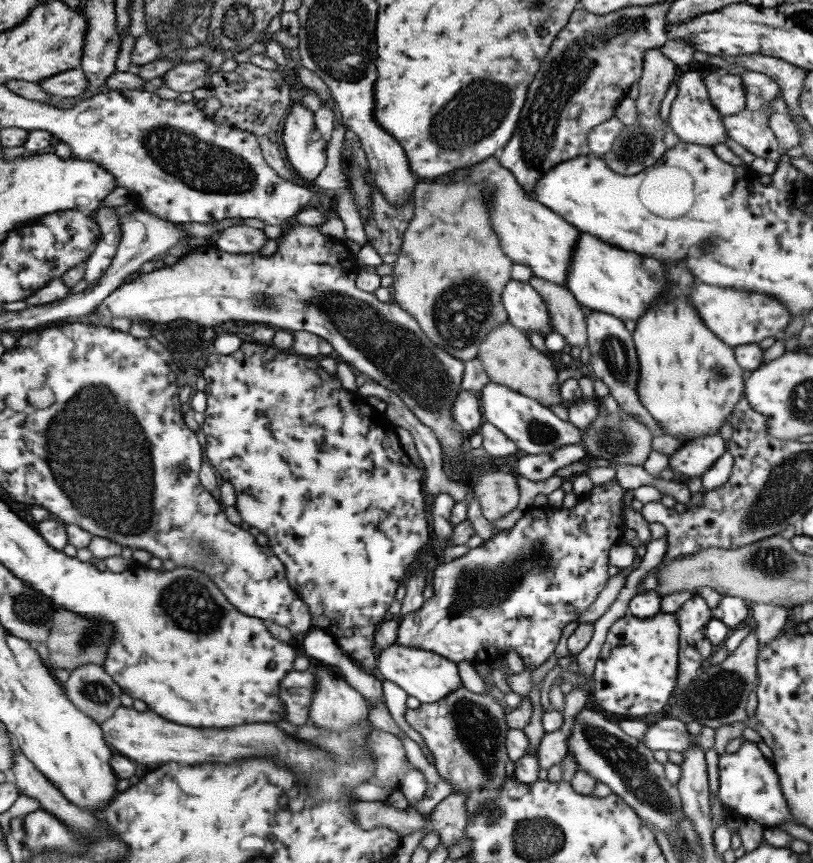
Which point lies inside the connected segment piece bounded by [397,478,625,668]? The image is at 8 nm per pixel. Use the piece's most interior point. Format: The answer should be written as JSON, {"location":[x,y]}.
{"location":[516,591]}

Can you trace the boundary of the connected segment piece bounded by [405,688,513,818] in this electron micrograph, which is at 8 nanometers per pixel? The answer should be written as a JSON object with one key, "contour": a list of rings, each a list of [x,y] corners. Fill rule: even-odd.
{"contour":[[[461,688],[437,704],[421,704],[417,710],[407,710],[407,722],[421,734],[429,754],[435,760],[439,776],[453,786],[453,792],[467,792],[467,814],[477,816],[481,808],[493,804],[503,792],[507,780],[507,734],[513,730],[507,724],[507,712],[491,694],[475,694]]]}

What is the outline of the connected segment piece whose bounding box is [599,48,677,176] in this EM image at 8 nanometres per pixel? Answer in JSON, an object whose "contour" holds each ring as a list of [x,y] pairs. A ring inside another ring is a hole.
{"contour":[[[647,50],[643,54],[643,72],[641,78],[637,82],[639,86],[639,94],[635,100],[635,110],[637,110],[637,124],[639,126],[623,126],[621,132],[617,134],[611,150],[605,156],[599,156],[615,174],[621,176],[635,176],[639,172],[643,172],[645,168],[653,166],[665,152],[667,146],[663,142],[665,136],[665,122],[659,118],[659,106],[661,100],[669,88],[669,82],[673,82],[675,78],[675,64],[671,64],[669,60],[663,58],[663,54],[659,50]]]}

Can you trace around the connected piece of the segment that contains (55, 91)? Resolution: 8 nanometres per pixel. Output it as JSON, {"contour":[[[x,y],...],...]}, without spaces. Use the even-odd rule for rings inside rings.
{"contour":[[[79,68],[79,70],[69,70],[65,74],[59,74],[59,76],[51,76],[51,78],[43,80],[43,82],[39,82],[39,84],[51,96],[59,96],[59,98],[79,98],[83,92],[89,90],[91,80],[83,72],[83,68]]]}

